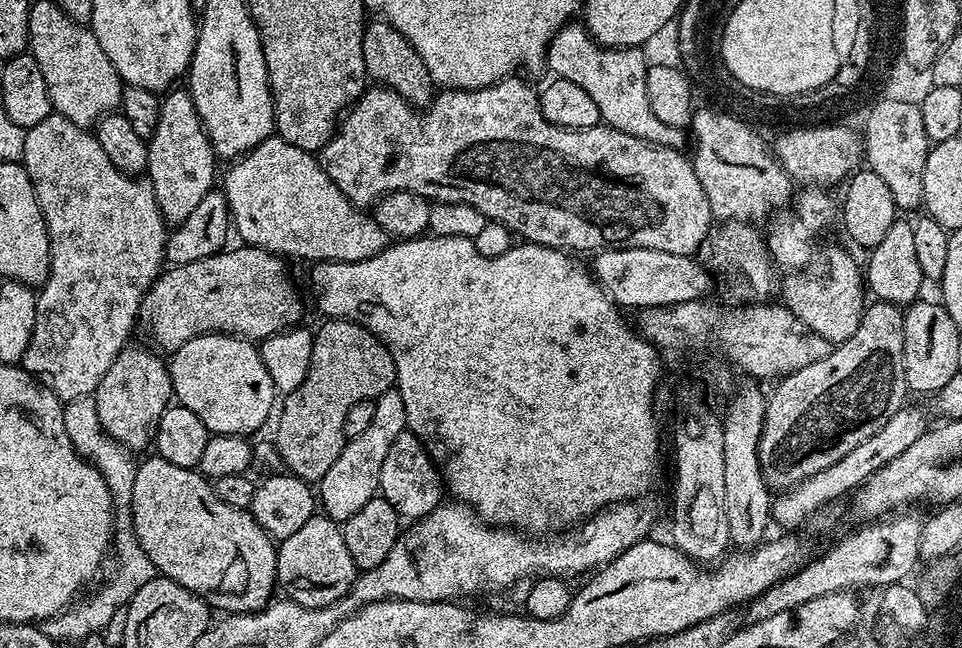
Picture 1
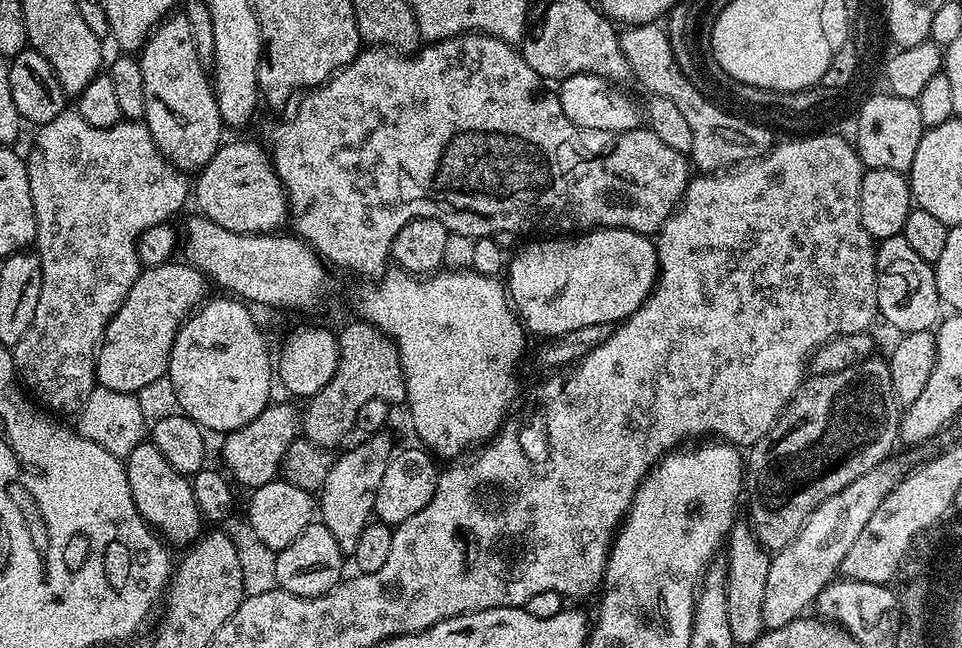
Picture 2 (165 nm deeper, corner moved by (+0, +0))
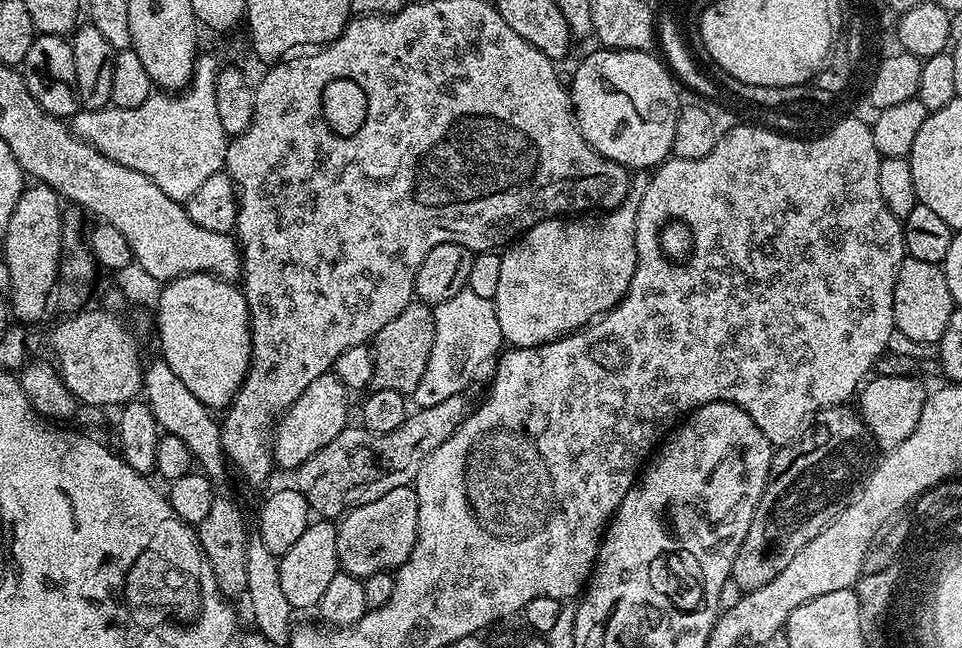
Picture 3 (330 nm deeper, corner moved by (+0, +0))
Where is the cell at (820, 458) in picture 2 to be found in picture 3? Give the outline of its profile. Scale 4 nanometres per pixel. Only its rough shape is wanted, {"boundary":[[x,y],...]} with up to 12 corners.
{"boundary":[[847,403],[777,447],[734,558],[766,586],[854,498],[874,441]]}

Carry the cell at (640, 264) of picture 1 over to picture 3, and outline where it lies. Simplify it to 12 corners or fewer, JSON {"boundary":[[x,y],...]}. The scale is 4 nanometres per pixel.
{"boundary":[[635,207],[543,220],[505,247],[505,341],[609,312],[636,273]]}

